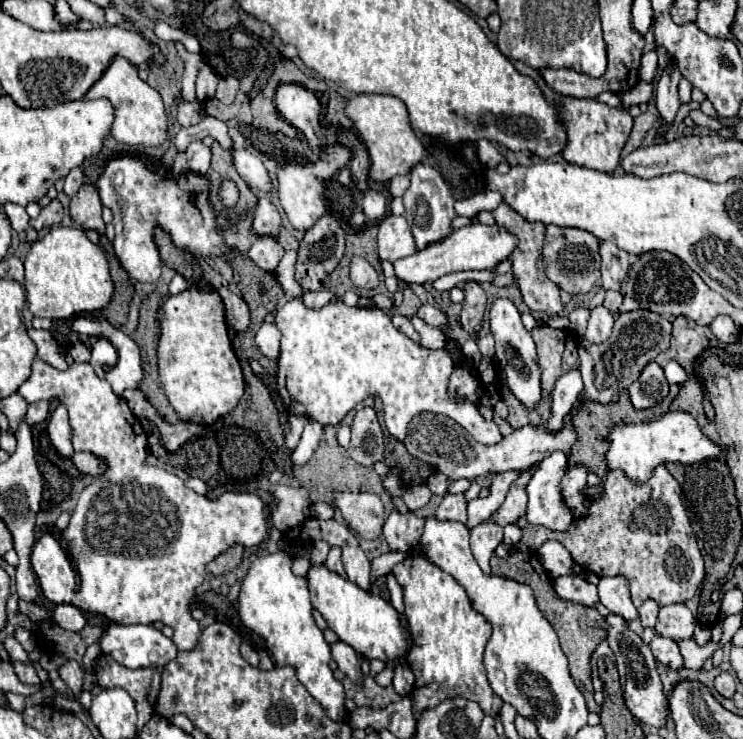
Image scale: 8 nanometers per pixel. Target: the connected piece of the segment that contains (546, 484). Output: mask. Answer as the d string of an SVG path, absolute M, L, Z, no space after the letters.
M561 451L551 453L539 463L539 471L531 477L527 485L529 503L525 515L517 519L517 525L545 525L553 531L565 531L571 525L573 513L561 499L559 483L567 471L567 455Z

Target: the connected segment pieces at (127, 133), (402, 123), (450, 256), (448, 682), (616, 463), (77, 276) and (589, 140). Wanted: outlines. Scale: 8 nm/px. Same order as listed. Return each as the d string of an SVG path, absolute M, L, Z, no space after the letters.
M115 57L107 67L103 77L87 91L85 99L107 97L115 107L115 123L111 135L115 141L125 145L143 145L143 147L161 147L167 141L167 115L161 95L139 79L137 67L127 59Z
M361 93L355 95L347 101L345 105L345 115L353 121L359 137L367 145L369 157L371 157L371 169L369 177L373 181L391 181L395 175L407 175L407 171L415 165L421 163L427 157L425 147L417 139L415 131L409 125L409 115L407 107L401 99L393 95L377 95L377 93Z
M471 223L461 229L451 231L447 237L443 237L437 243L427 245L421 251L415 251L409 257L403 257L393 263L397 279L405 283L431 283L441 275L455 273L455 271L469 271L469 269L493 269L497 263L503 259L509 259L511 251L517 247L515 235L511 235L505 227L499 225L481 225L481 223Z
M411 551L399 567L393 567L393 573L403 589L405 615L411 631L407 661L415 675L415 687L409 693L413 715L419 717L425 709L437 707L445 699L465 697L477 701L485 715L495 717L503 701L491 691L483 665L483 651L491 637L491 625L471 607L463 587L417 551Z
M673 411L667 415L657 417L651 423L639 423L639 425L623 425L615 427L609 435L611 447L607 451L605 463L609 469L623 469L629 479L635 479L637 483L645 483L651 477L651 471L657 465L679 461L679 463L697 463L703 459L719 459L723 457L723 447L711 443L701 429L697 427L695 419L683 411Z
M51 227L45 237L31 243L25 259L25 291L33 315L69 319L107 307L115 287L105 251L91 243L81 227Z
M641 81L637 87L633 87L627 93L621 93L623 99L623 109L613 109L605 103L599 103L597 99L575 99L575 97L565 97L559 103L559 117L567 125L567 147L563 151L563 159L581 167L597 169L603 173L613 173L619 163L621 163L621 149L625 141L629 139L629 131L633 125L633 117L629 115L631 105L647 103L653 95L651 83Z

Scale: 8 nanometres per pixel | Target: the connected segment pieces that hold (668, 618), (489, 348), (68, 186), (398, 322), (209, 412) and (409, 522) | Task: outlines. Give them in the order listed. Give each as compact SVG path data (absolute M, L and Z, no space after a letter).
M665 605L659 609L659 619L655 625L655 633L667 635L675 641L691 639L695 629L695 617L685 605Z
M491 333L481 335L481 337L477 339L477 345L479 345L479 349L481 349L481 355L485 355L485 357L493 357L495 349L493 349L493 335L491 335Z
M75 167L69 171L69 175L65 177L65 193L69 197L73 197L79 191L79 187L85 183L85 175L81 167Z
M393 315L393 325L395 325L395 329L399 329L401 333L405 333L409 339L413 339L413 341L419 343L419 333L415 331L415 327L411 325L411 321L409 321L407 317L403 317L403 315Z
M211 283L189 285L179 295L169 295L165 299L157 355L159 355L159 375L161 375L165 395L171 403L171 407L181 417L181 421L211 425L219 417L223 417L225 413L231 413L237 407L237 403L245 391L245 381L243 381L239 359L235 357L229 335L227 335L223 301Z
M391 511L383 525L383 535L391 547L391 551L407 551L407 547L415 547L421 539L425 525L425 517L417 517L415 513L399 513Z

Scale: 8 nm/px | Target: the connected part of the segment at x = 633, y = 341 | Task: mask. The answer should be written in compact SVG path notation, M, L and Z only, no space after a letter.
M637 309L629 313L619 313L615 319L613 333L607 341L593 345L587 339L579 343L579 357L581 357L581 379L583 379L583 393L581 397L595 401L595 403L615 403L635 379L639 379L641 371L649 361L653 361L659 353L667 351L671 339L671 321L659 313L649 309Z

